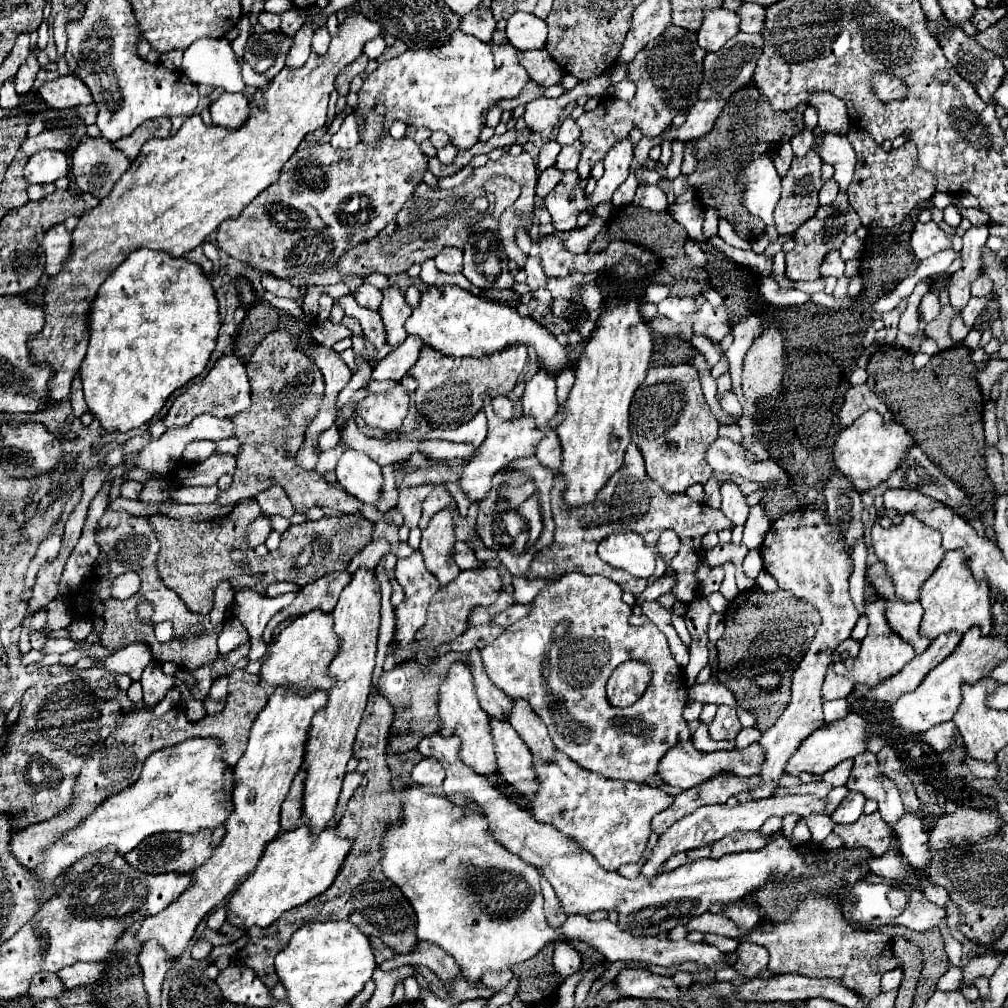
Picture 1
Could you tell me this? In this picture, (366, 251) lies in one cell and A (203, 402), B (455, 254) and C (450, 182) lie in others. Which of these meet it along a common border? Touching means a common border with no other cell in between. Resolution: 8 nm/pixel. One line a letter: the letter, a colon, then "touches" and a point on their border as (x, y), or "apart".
A: apart
B: touches (445, 247)
C: touches (457, 185)

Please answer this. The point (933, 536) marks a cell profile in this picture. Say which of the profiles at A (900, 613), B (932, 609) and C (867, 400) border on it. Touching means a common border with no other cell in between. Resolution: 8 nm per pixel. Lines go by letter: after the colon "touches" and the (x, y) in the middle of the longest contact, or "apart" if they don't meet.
A: touches (907, 601)
B: touches (930, 575)
C: apart

